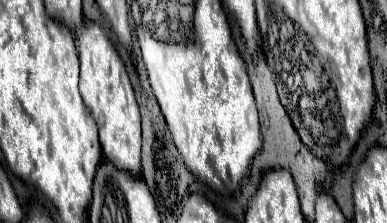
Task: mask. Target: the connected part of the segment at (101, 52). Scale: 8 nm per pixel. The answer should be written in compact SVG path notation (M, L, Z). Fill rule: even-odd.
M83 20L81 28L77 30L77 52L79 52L79 64L81 64L79 92L93 120L97 122L99 142L101 142L105 160L111 162L117 170L129 172L131 176L139 176L141 116L139 116L139 106L125 70L125 64L119 58L115 46L111 44L109 36L95 22L89 22L89 20Z

